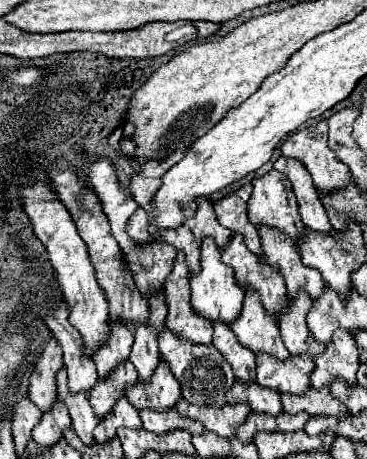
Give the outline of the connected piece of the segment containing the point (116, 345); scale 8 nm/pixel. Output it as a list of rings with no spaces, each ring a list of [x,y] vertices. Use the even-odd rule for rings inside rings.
[[[111,321],[111,341],[95,353],[93,361],[97,365],[99,377],[109,375],[121,361],[129,359],[133,345],[133,331],[127,325],[119,325],[119,321]]]

